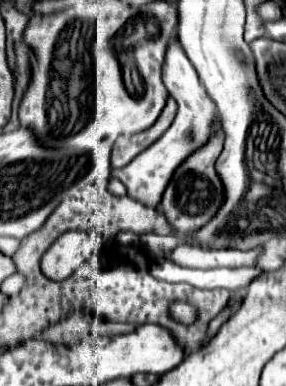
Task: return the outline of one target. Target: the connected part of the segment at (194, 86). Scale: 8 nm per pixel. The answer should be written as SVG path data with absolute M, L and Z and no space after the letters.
M174 39L170 43L168 51L166 51L166 61L164 61L164 69L162 69L162 81L164 81L168 93L178 103L178 115L176 115L174 123L170 125L170 129L150 149L142 151L142 155L132 159L126 167L114 169L114 177L118 177L126 185L128 195L138 199L140 203L150 205L150 207L156 207L160 203L162 191L166 189L166 183L170 181L174 169L192 151L196 151L202 143L206 143L206 139L208 139L208 135L212 131L210 129L212 119L216 117L214 101L206 95L206 89L202 87L202 81L198 79L198 73L194 71L194 65L190 63L188 55L182 51L182 45L178 43L178 39Z

